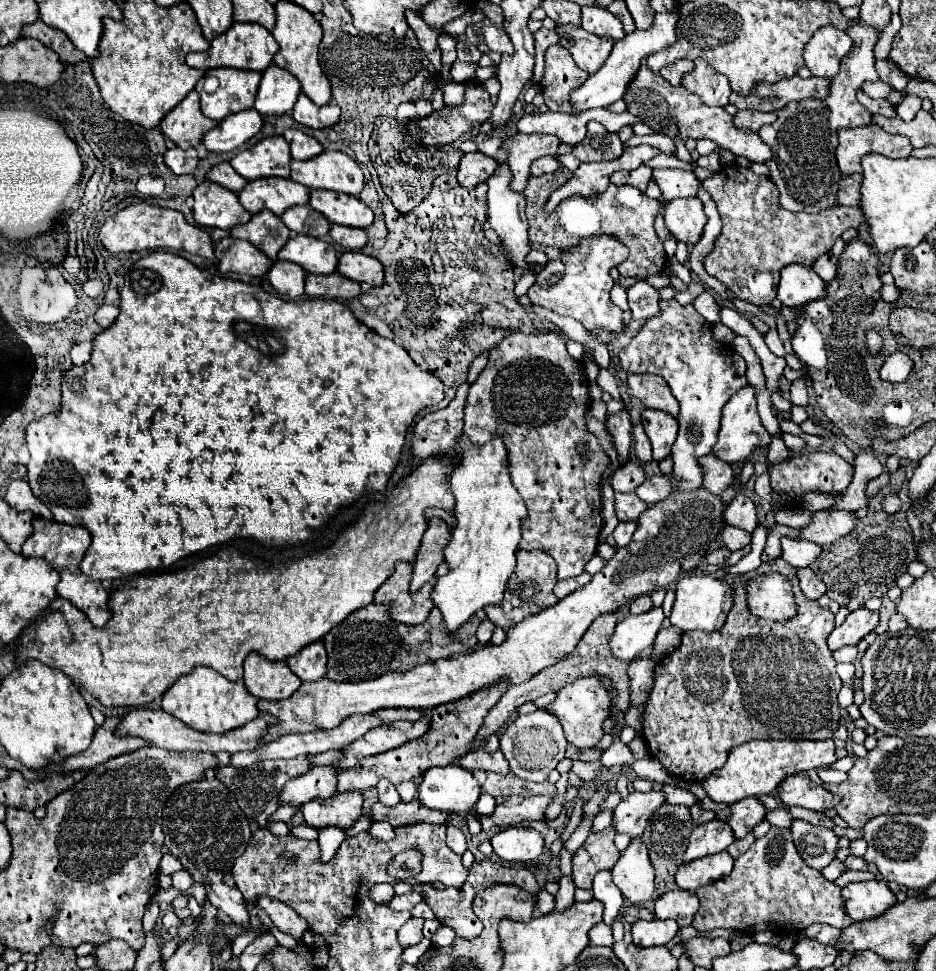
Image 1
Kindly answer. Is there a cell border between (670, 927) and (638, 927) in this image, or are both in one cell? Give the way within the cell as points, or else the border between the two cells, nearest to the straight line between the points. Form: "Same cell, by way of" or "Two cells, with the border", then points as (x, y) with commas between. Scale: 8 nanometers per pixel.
Same cell, by way of (655, 933)

